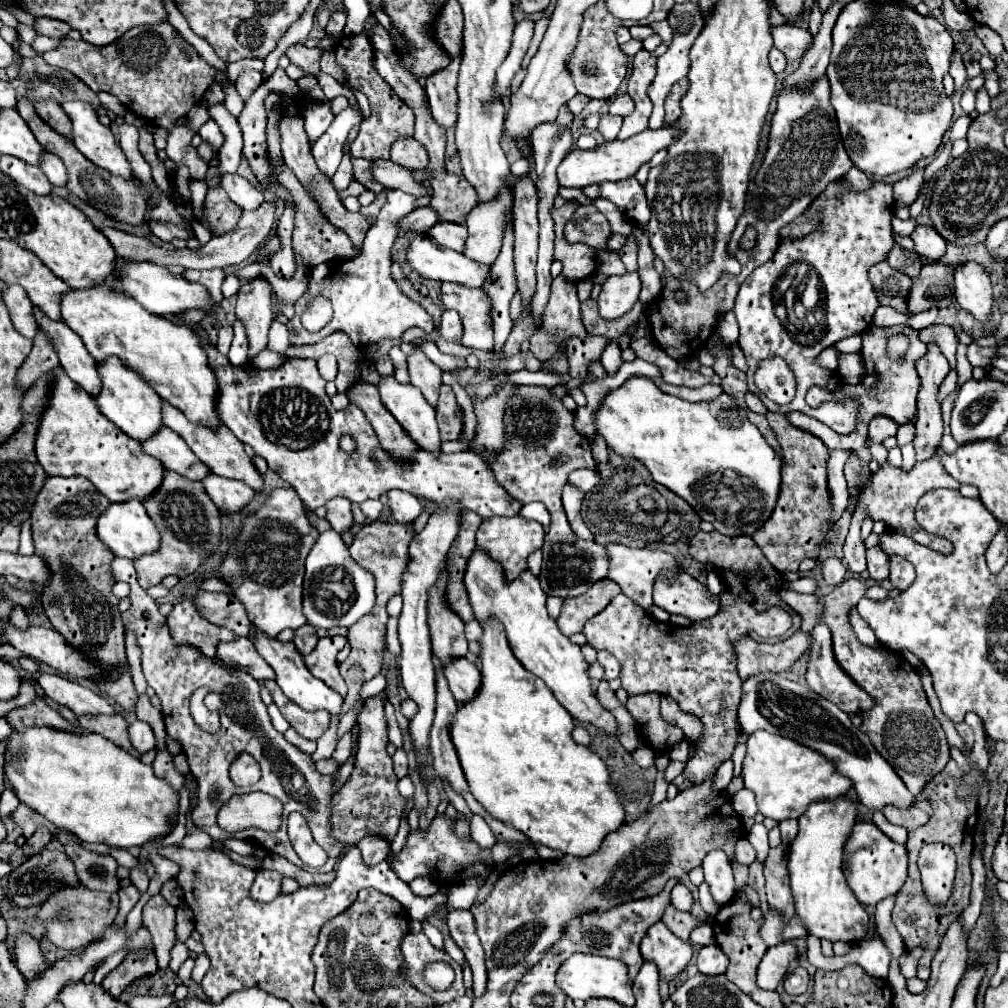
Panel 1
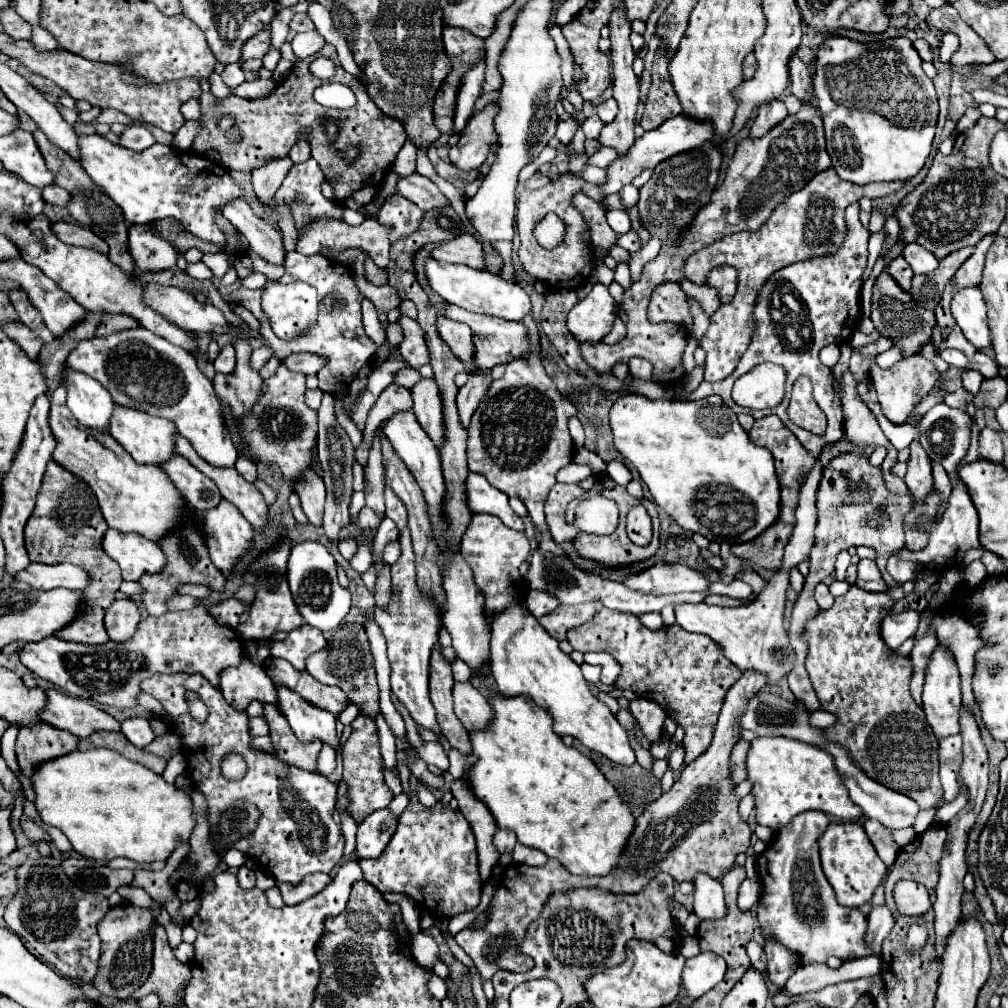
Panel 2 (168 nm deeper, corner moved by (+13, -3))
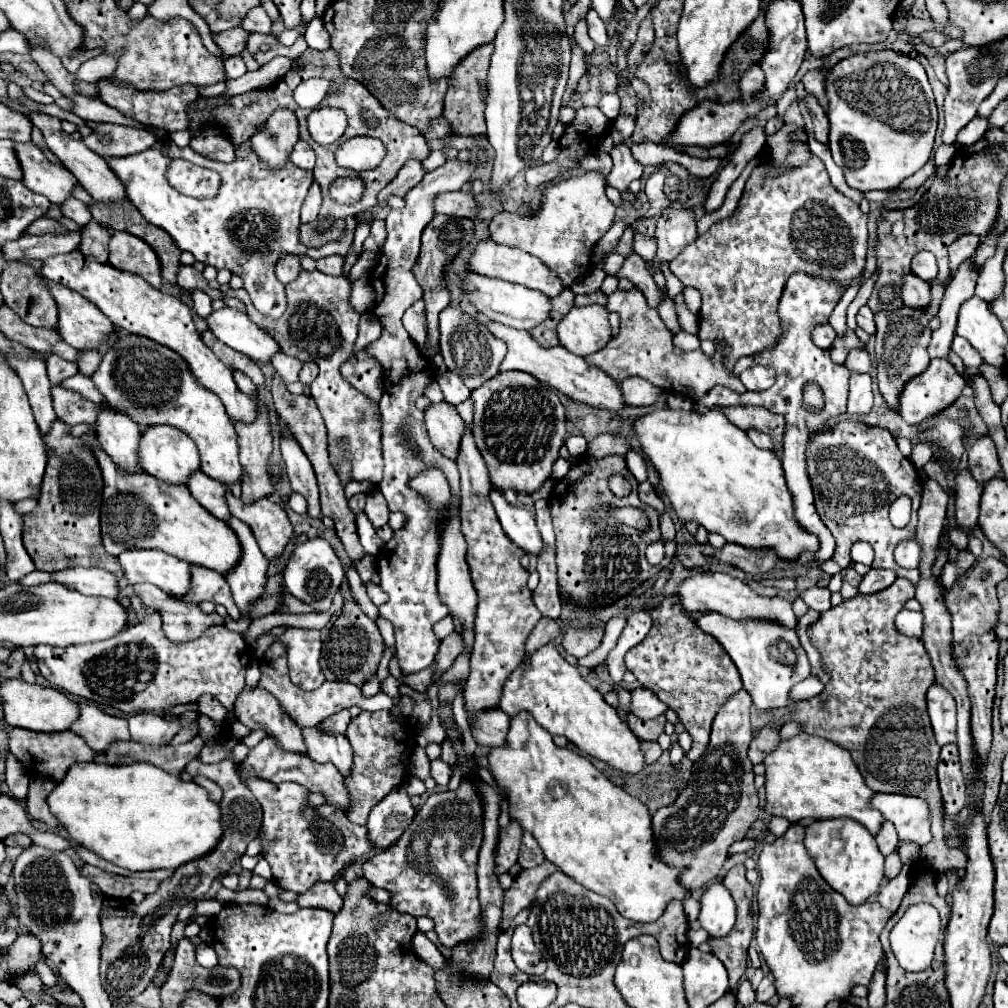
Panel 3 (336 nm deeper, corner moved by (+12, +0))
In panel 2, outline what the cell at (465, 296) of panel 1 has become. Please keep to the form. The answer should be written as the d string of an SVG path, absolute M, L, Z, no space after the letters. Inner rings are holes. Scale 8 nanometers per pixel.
M445 303L443 305L443 315L453 319L453 321L463 321L473 329L473 359L479 367L489 367L493 369L495 365L503 363L503 361L513 361L515 357L523 357L529 351L529 341L527 341L527 329L521 323L509 323L505 319L497 319L491 315L479 315L479 313L471 313L465 311L453 303Z

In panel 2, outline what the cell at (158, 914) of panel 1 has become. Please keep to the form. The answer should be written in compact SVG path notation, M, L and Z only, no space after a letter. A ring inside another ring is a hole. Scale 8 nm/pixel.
M155 925L153 933L153 971L145 985L135 991L131 997L133 999L143 999L147 993L157 991L161 1003L167 1007L175 1007L181 997L177 997L177 989L187 983L191 977L191 967L177 961L169 943L167 943L167 933L163 925Z

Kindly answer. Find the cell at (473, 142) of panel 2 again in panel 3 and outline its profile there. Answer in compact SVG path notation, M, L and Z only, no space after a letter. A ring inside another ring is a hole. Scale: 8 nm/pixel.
M450 160L446 162L444 166L440 166L438 170L426 174L422 178L422 182L418 186L414 186L408 194L406 194L406 206L402 210L390 210L388 218L386 218L386 230L388 230L388 238L382 246L382 252L378 256L378 264L376 268L372 270L370 274L370 284L374 288L374 294L376 294L376 300L374 300L374 308L372 308L372 314L380 320L382 324L382 334L376 342L368 344L366 346L366 352L376 358L382 366L382 384L384 384L384 394L380 398L380 414L382 414L382 422L384 422L384 428L382 428L382 446L384 446L384 478L380 482L380 492L384 494L384 498L388 500L388 506L390 510L400 510L408 516L408 524L402 528L402 530L396 530L392 540L384 544L384 548L380 550L378 554L378 574L380 574L380 588L388 594L388 604L380 606L380 614L384 618L388 618L392 624L394 624L394 636L396 636L396 658L400 660L400 666L402 666L402 672L404 674L410 674L410 672L420 672L422 668L428 668L432 662L434 662L434 656L438 652L438 646L440 646L440 640L434 636L432 632L432 626L442 620L444 616L448 616L448 610L446 610L446 604L442 604L440 596L438 596L438 588L436 588L436 578L438 578L438 570L436 570L436 562L438 562L438 532L442 532L442 524L446 522L446 516L448 512L434 512L430 510L430 504L426 504L426 500L422 500L422 496L418 492L414 492L410 488L410 480L418 474L418 472L424 472L426 468L430 466L438 466L448 484L450 484L450 490L452 490L452 496L454 500L450 502L450 508L460 508L460 474L458 474L458 466L456 462L448 460L446 456L442 456L432 444L430 444L430 438L426 434L426 428L424 428L424 412L416 408L416 398L420 398L424 394L424 388L432 382L434 378L434 372L430 368L430 362L428 358L424 358L420 354L420 350L416 348L416 344L412 342L410 334L406 332L406 328L402 326L402 314L406 308L410 308L418 298L422 298L422 288L420 284L416 282L414 274L412 274L412 268L418 260L418 252L420 252L420 236L422 236L422 230L426 228L426 224L432 220L434 216L434 198L442 192L456 192L462 188L462 184L470 178L474 166L470 162L460 162L460 160Z

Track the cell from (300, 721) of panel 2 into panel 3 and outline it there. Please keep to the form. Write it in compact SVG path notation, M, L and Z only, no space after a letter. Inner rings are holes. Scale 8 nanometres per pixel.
M316 726L302 730L308 756L320 764L334 764L342 776L350 776L352 770L352 746L344 734L324 734Z

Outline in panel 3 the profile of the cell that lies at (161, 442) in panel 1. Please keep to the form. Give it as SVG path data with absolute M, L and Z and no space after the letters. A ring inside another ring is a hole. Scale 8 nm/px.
M194 472L188 482L190 494L216 518L228 522L230 520L230 510L226 504L226 488L224 484L212 480L204 472Z

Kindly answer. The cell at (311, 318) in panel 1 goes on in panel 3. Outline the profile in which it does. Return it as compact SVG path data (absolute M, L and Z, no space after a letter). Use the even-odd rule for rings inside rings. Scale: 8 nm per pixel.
M166 138L158 140L146 152L126 158L112 158L108 160L108 164L126 186L130 202L142 212L148 222L166 230L174 244L180 250L192 252L198 262L214 266L218 270L226 268L232 274L240 276L254 308L270 318L280 318L286 308L285 286L276 280L274 274L274 266L282 256L304 254L312 260L320 260L336 254L344 258L354 240L356 220L348 218L348 228L340 242L324 244L322 248L306 248L304 244L300 244L300 206L314 180L312 172L296 168L290 162L280 168L268 170L268 166L258 158L254 148L250 148L248 156L238 158L232 164L220 164L192 152L189 146L180 148ZM174 158L183 158L198 166L216 170L222 176L218 196L212 200L194 200L190 196L178 196L178 192L170 188L164 176L168 162Z

